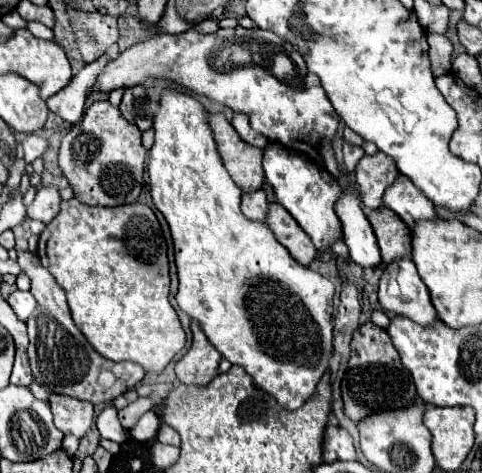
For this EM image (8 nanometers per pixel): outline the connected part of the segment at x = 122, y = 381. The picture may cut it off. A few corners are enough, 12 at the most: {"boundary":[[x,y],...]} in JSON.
{"boundary":[[29,251],[17,263],[37,309],[29,361],[49,393],[111,403],[137,363],[111,363],[81,335],[65,293]]}

